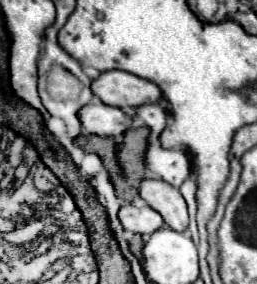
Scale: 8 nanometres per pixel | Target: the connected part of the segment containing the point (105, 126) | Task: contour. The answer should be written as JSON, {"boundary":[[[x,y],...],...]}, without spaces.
{"boundary":[[[94,96],[89,104],[79,108],[79,122],[87,136],[95,134],[105,138],[121,138],[131,124],[131,116],[115,106],[99,102],[99,98]]]}

